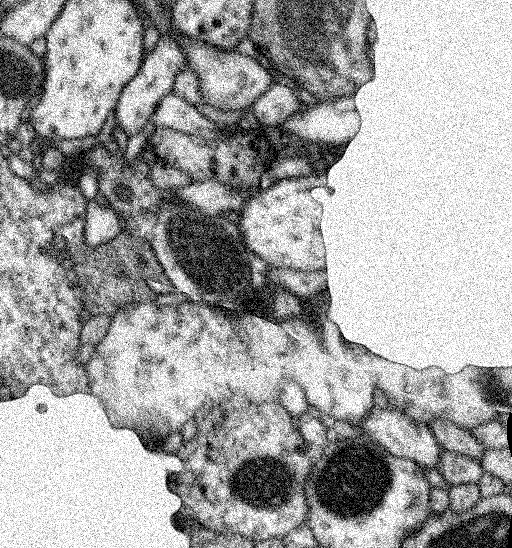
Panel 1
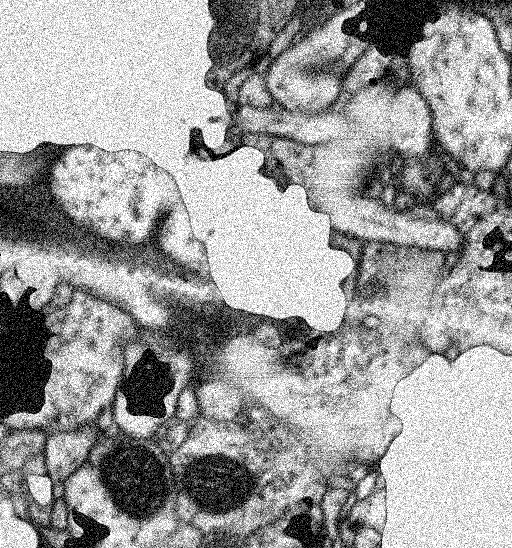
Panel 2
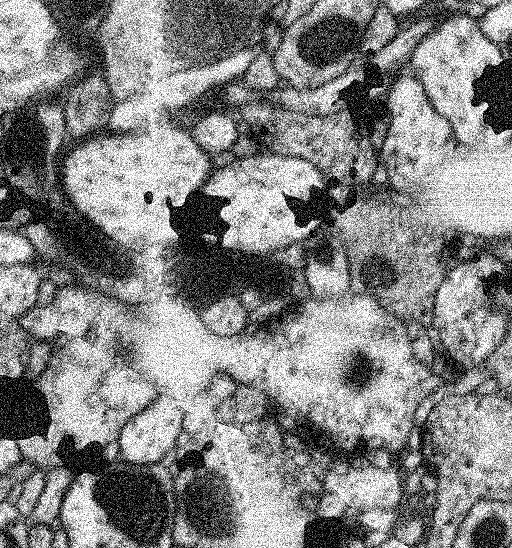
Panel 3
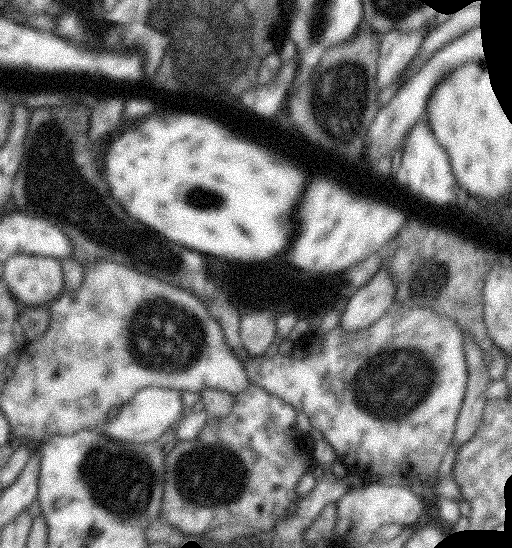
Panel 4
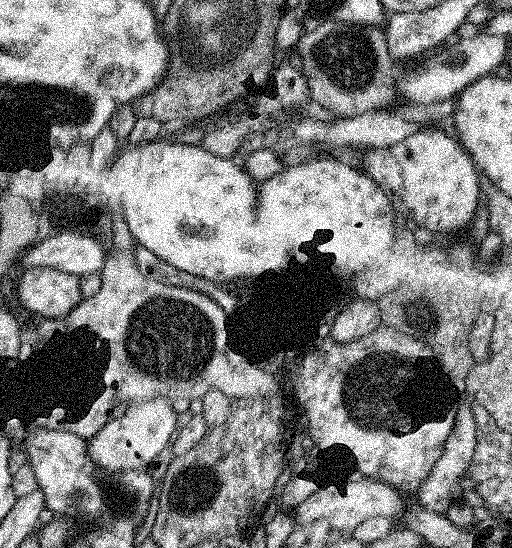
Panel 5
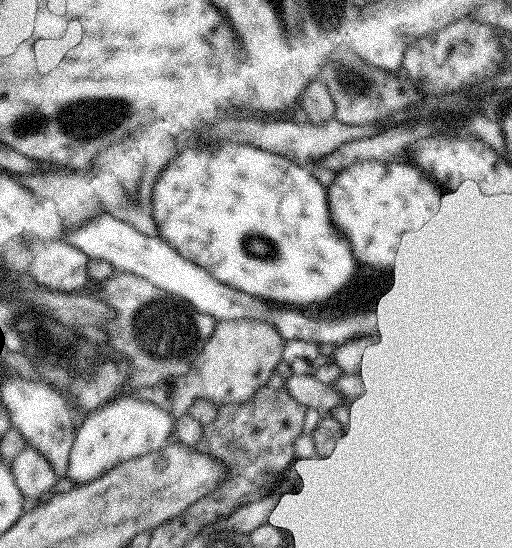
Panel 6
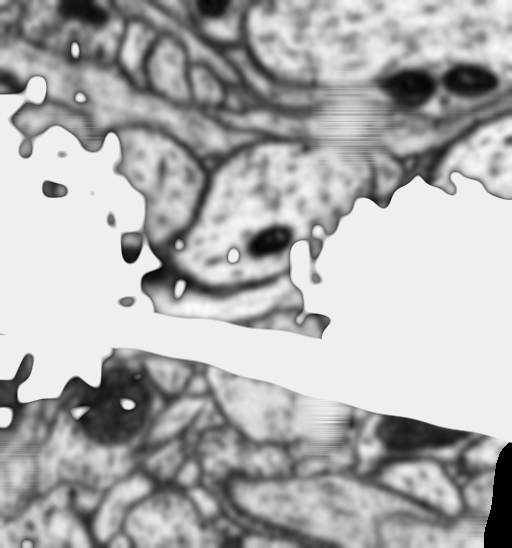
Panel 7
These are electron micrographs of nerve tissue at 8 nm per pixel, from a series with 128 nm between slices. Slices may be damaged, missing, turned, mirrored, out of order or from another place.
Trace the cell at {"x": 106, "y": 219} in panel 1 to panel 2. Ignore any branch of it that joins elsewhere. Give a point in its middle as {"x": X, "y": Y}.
{"x": 418, "y": 227}

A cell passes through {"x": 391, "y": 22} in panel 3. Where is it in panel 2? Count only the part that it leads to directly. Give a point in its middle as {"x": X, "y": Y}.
{"x": 376, "y": 63}

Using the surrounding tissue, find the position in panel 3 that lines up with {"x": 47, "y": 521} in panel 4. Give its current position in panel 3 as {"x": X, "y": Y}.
{"x": 66, "y": 544}

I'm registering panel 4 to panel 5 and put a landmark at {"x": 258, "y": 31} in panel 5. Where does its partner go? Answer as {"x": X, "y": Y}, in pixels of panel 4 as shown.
{"x": 245, "y": 56}

